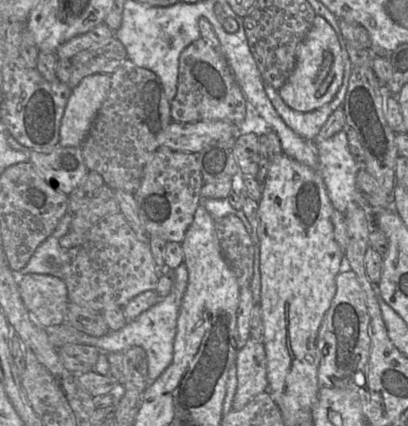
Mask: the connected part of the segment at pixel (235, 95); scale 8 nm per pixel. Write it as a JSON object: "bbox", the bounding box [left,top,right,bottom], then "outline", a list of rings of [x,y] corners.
{"bbox":[170,38,247,128],"outline":[[[203,38],[192,42],[179,56],[177,91],[170,112],[172,121],[179,123],[225,120],[239,128],[245,119],[247,102],[222,50],[216,51]]]}

